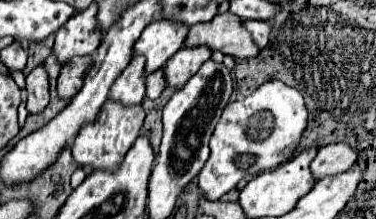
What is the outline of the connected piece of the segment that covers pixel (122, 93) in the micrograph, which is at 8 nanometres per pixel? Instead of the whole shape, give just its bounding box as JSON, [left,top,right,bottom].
[110,56,146,104]

